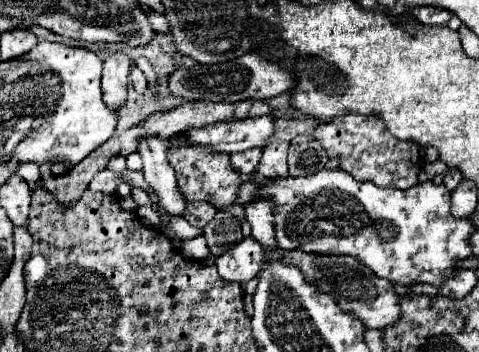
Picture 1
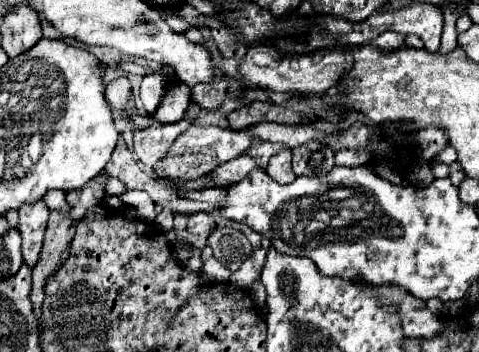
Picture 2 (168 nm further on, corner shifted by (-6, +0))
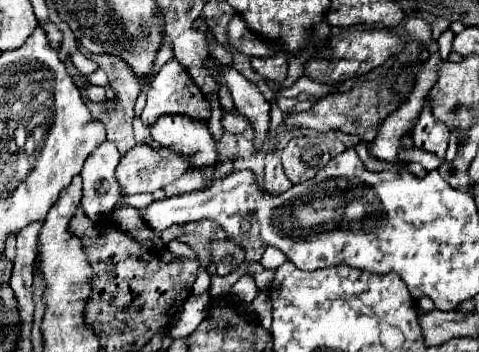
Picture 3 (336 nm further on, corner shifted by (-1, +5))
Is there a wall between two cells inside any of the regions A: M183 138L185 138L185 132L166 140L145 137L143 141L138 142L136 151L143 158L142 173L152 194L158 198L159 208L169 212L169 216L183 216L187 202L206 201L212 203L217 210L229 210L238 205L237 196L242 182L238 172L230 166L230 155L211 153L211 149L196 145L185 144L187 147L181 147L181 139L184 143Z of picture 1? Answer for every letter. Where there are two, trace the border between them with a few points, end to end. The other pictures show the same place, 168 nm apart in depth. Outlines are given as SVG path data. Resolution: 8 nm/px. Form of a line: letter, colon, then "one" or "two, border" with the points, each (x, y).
A: two, border (166, 140), (168, 162), (175, 173), (180, 193), (188, 201)

